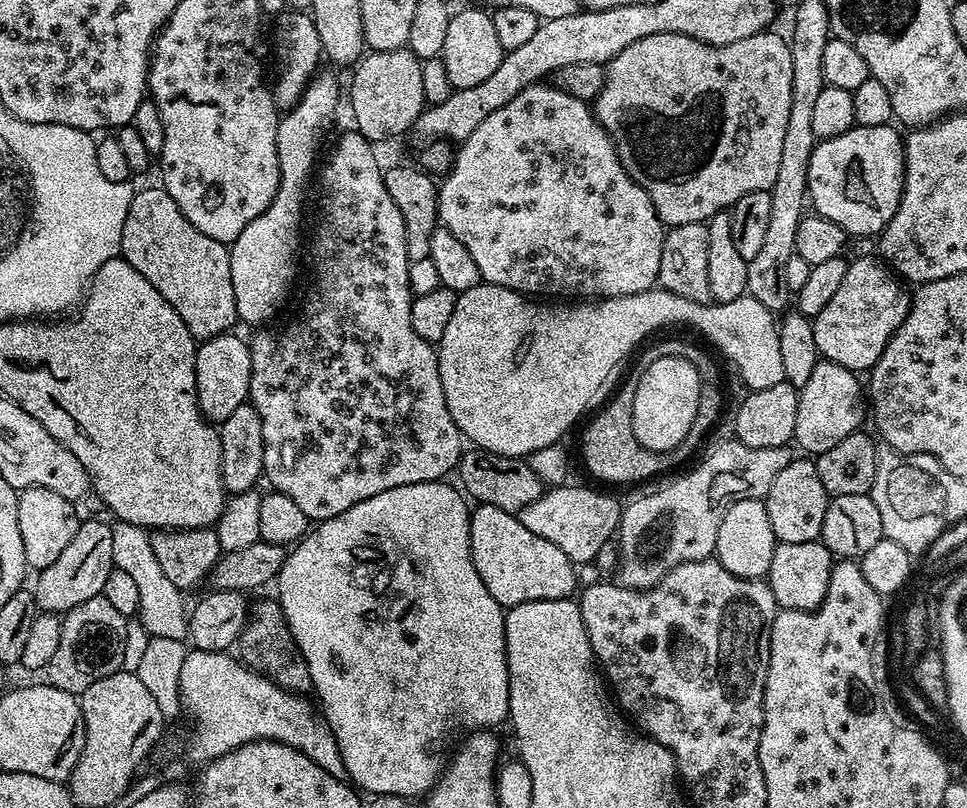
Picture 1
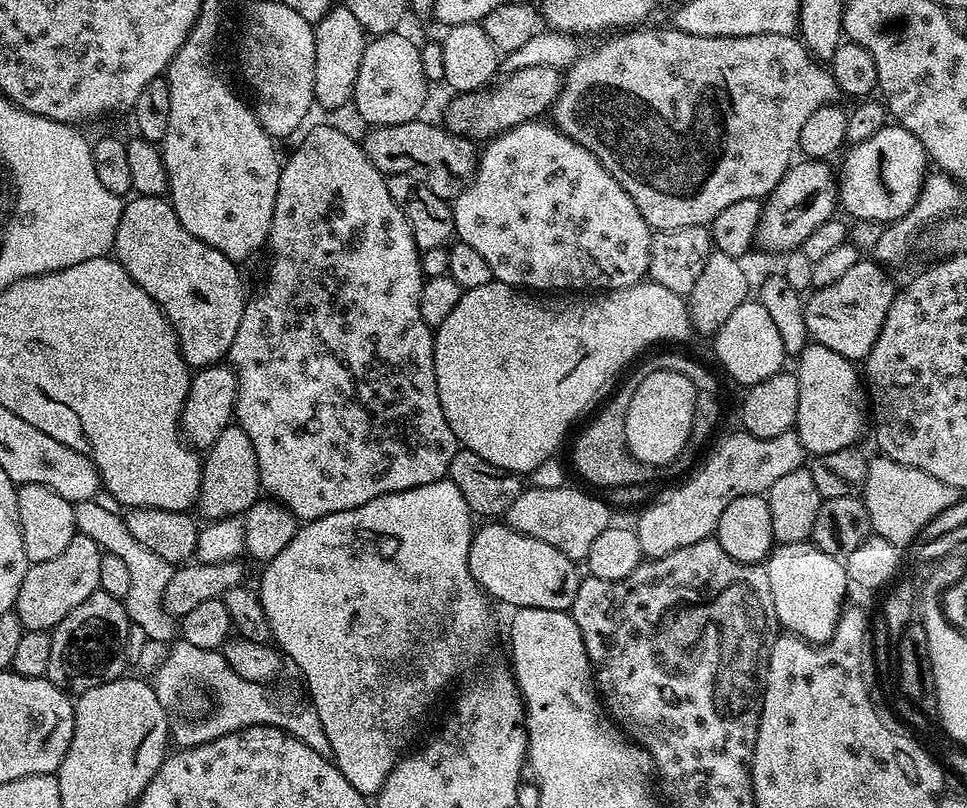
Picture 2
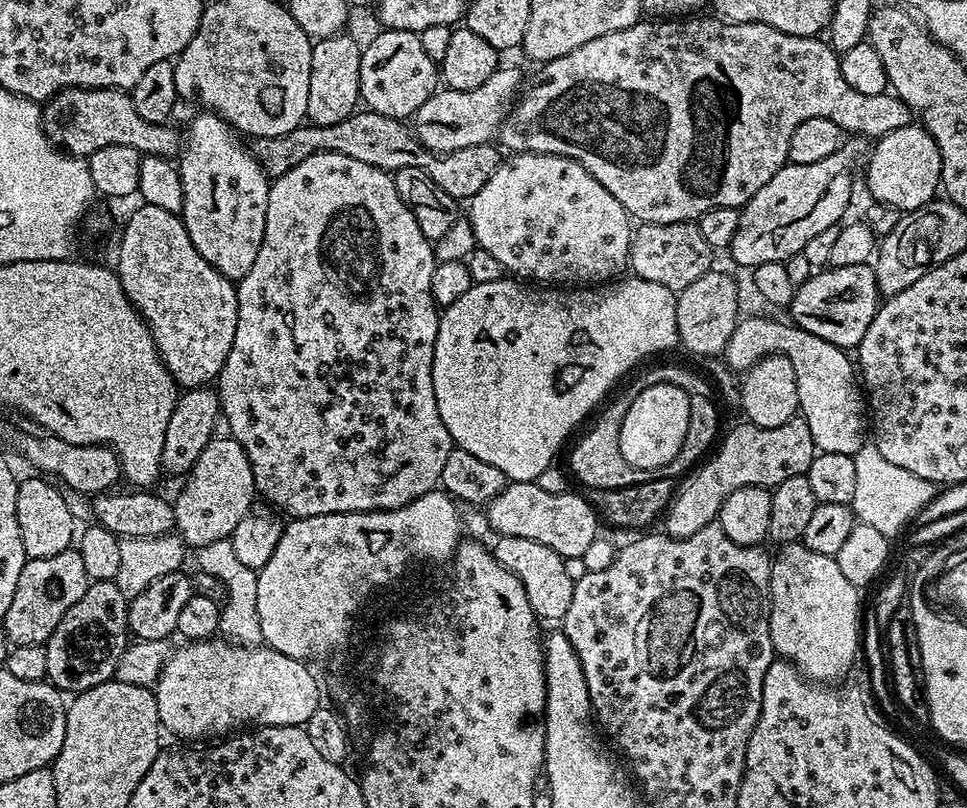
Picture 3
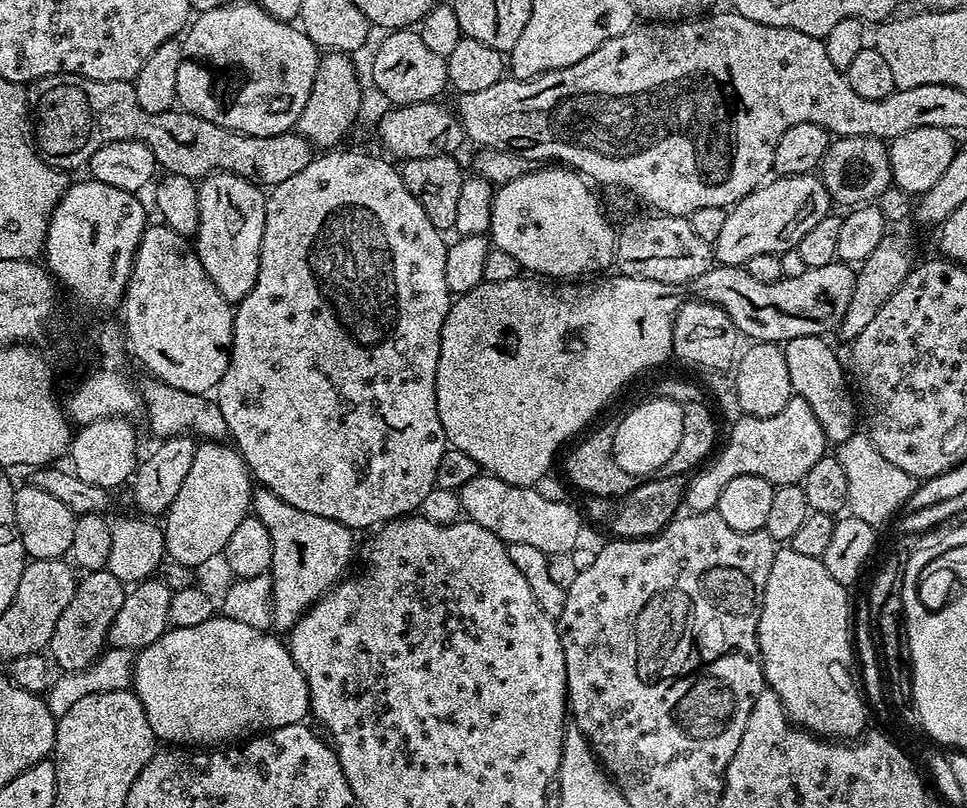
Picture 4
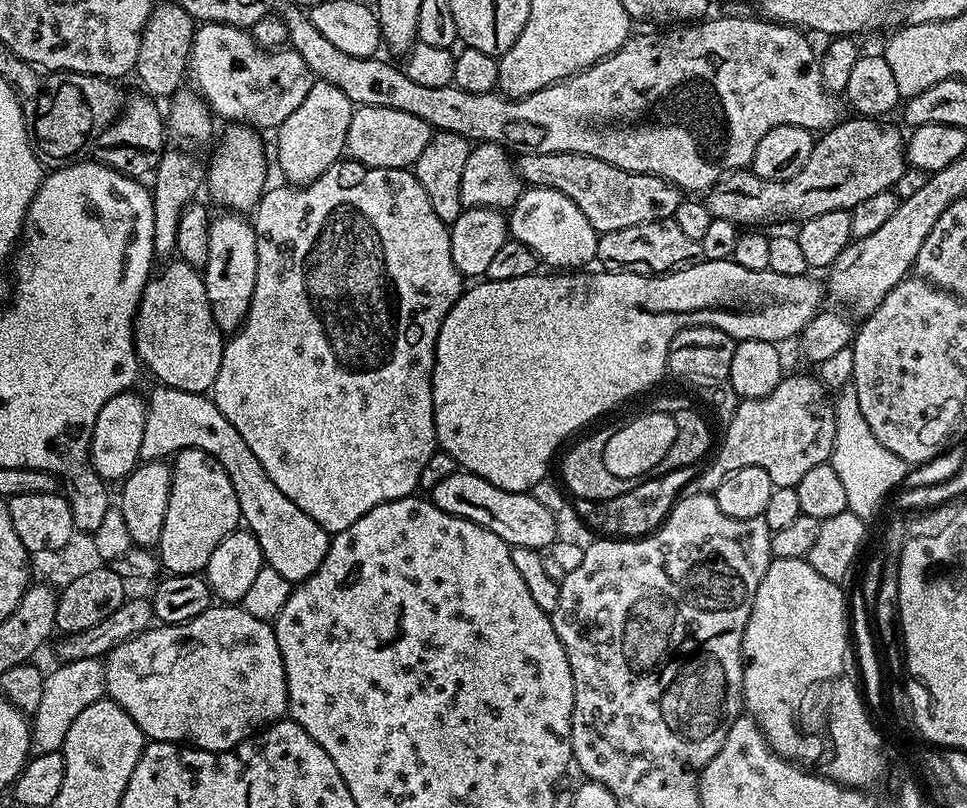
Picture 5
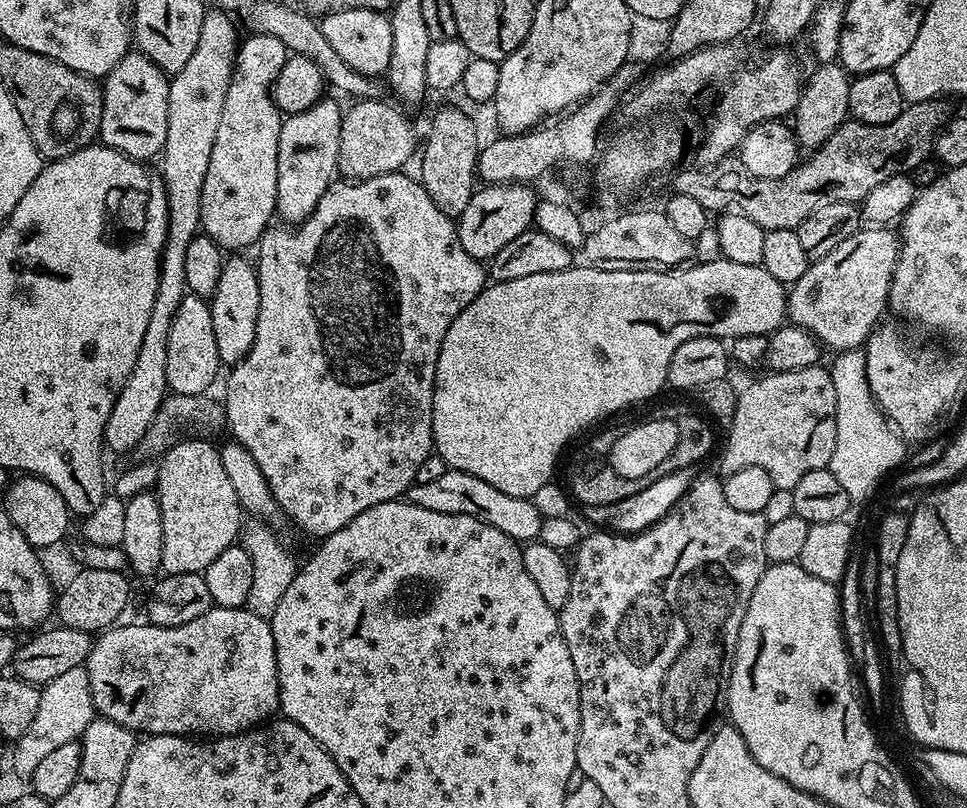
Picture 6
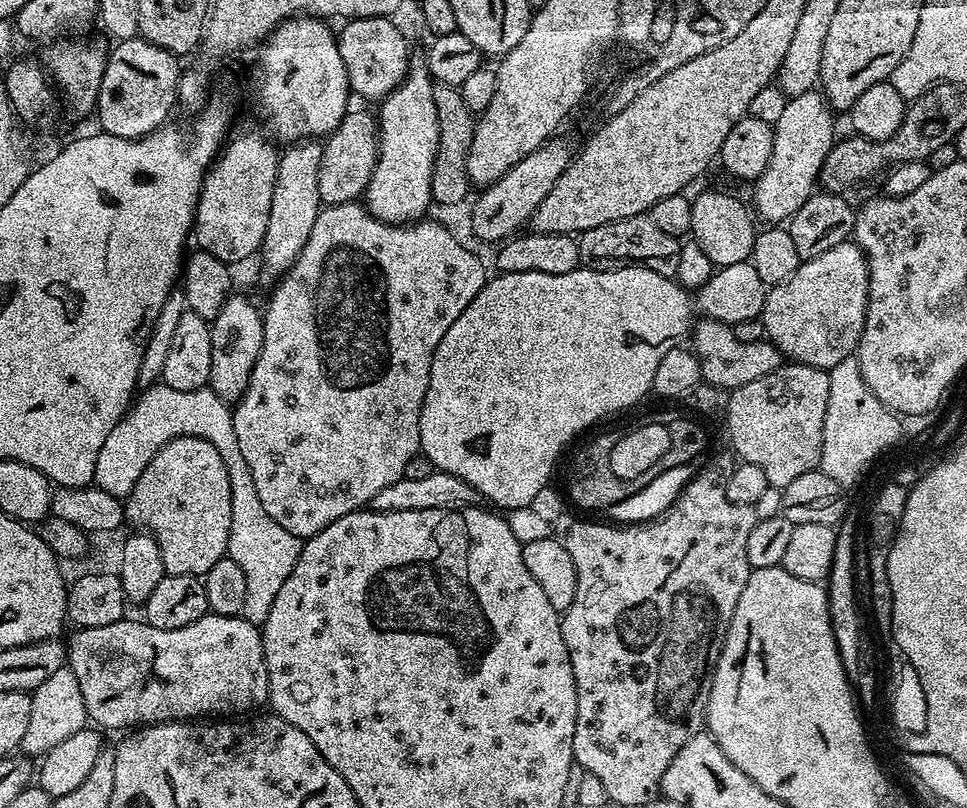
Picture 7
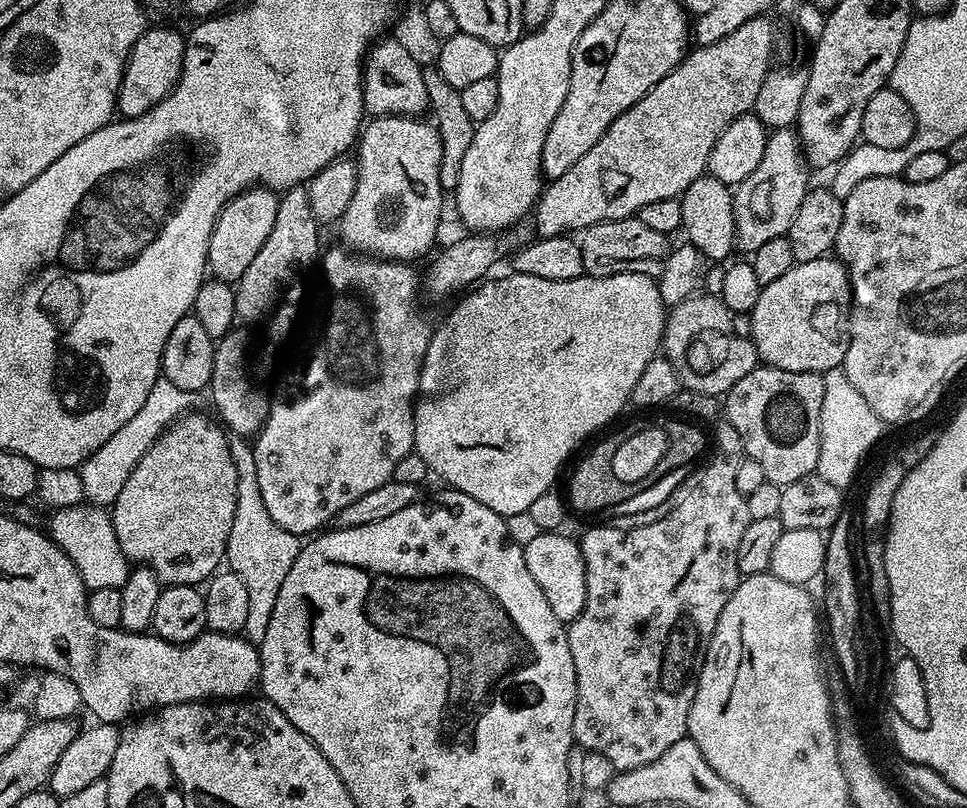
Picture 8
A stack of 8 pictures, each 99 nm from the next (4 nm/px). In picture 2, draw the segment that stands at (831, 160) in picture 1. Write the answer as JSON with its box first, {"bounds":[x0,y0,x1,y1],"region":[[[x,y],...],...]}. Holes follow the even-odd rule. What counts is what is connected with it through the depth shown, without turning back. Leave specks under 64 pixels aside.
{"bounds":[838,126,930,226],"region":[[[885,126],[878,130],[878,134],[851,145],[843,156],[844,165],[838,168],[838,204],[852,215],[853,221],[873,220],[887,226],[893,220],[900,220],[912,209],[914,202],[918,202],[924,177],[930,172],[928,151],[924,149],[922,142],[918,142],[918,138],[910,134],[910,130],[899,126]]]}

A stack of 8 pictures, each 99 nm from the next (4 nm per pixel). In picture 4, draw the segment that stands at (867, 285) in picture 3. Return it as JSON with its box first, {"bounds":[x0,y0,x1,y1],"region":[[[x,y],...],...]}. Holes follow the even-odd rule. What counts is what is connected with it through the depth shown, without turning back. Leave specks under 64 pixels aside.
{"bounds":[690,262,856,342],"region":[[[833,262],[826,266],[814,266],[807,268],[802,274],[798,274],[798,278],[790,278],[789,276],[781,276],[774,282],[758,282],[758,278],[754,278],[754,274],[748,272],[744,266],[713,266],[706,274],[702,274],[690,285],[691,295],[698,300],[704,300],[707,304],[717,304],[722,310],[726,310],[726,314],[734,322],[737,333],[741,337],[749,336],[747,339],[752,342],[785,342],[794,338],[802,338],[803,336],[821,336],[826,332],[839,329],[840,323],[844,320],[846,310],[850,306],[850,298],[854,294],[854,286],[856,285],[856,272],[849,265],[843,262]]]}

